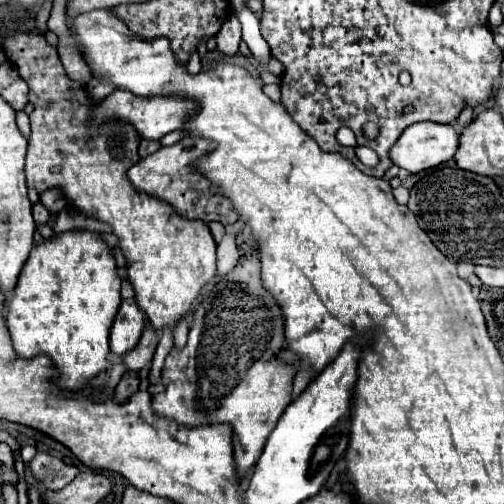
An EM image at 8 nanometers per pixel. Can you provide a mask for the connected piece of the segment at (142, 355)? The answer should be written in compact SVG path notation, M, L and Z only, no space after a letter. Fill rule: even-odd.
M146 324L138 346L122 358L122 364L126 366L126 372L140 372L140 370L148 368L148 364L152 362L158 340L160 340L160 334L154 332L154 328L150 324Z

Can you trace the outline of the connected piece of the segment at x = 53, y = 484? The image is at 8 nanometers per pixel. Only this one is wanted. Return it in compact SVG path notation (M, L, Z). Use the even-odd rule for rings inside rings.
M38 452L30 462L30 472L32 476L46 488L58 490L64 488L70 480L74 480L74 476L80 472L76 466L68 466L62 460L46 454L46 452Z

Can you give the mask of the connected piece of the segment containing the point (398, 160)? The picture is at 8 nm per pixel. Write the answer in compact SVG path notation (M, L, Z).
M416 122L390 148L390 158L396 166L416 174L452 160L458 150L458 140L460 134L450 124Z

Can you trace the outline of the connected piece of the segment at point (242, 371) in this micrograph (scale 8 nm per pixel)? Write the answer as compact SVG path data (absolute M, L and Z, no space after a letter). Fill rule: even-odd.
M252 250L250 254L242 256L236 270L230 272L228 276L224 278L214 278L202 292L202 296L198 298L198 304L194 308L194 324L190 328L190 334L188 334L188 344L176 352L172 350L168 356L166 356L166 364L164 364L164 370L162 370L162 382L166 386L166 392L164 394L156 394L154 400L152 400L152 408L154 408L154 414L156 416L162 416L162 418L170 418L174 420L176 424L180 426L188 426L188 428L194 428L194 426L204 426L204 424L230 424L232 426L232 440L236 442L234 446L234 460L236 460L236 476L242 480L250 474L250 468L256 464L256 460L260 458L260 452L266 444L266 438L270 436L270 432L274 430L274 422L278 422L278 418L282 416L282 412L286 410L286 406L292 402L290 398L290 392L292 392L292 378L296 374L294 366L288 366L288 364L280 364L276 360L276 352L282 348L282 342L284 342L284 320L282 320L282 312L280 308L276 306L276 302L270 298L270 294L264 290L262 282L260 282L260 262L258 262L258 254L256 250Z

